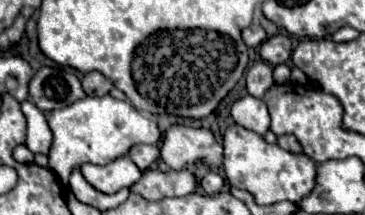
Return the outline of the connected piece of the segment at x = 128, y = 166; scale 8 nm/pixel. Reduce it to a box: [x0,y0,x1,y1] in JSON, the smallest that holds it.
[80,158,140,194]

